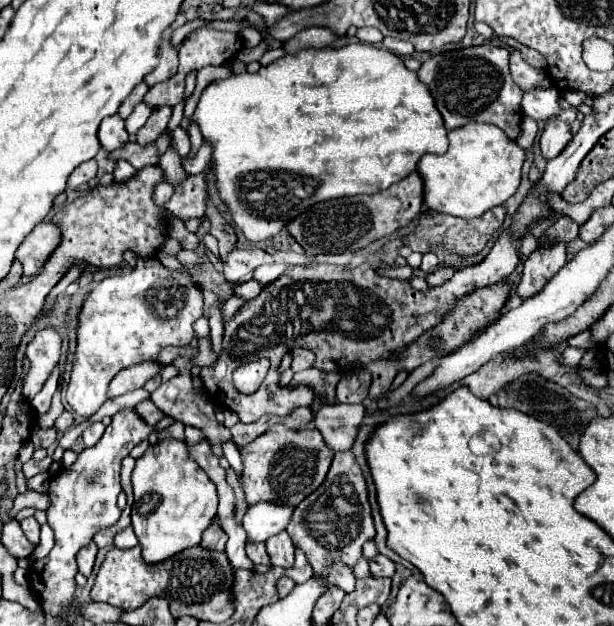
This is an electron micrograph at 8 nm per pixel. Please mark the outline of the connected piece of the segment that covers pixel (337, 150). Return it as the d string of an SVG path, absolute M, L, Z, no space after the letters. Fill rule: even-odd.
M365 43L345 45L343 49L303 49L261 67L257 73L241 73L215 81L203 91L193 119L199 123L203 137L213 143L213 171L217 175L219 195L233 215L235 225L251 243L275 237L309 203L383 191L413 173L425 153L441 155L447 151L447 129L427 85L395 53ZM257 171L297 173L315 179L319 185L301 205L267 205L259 209L241 199L239 185L241 175Z

